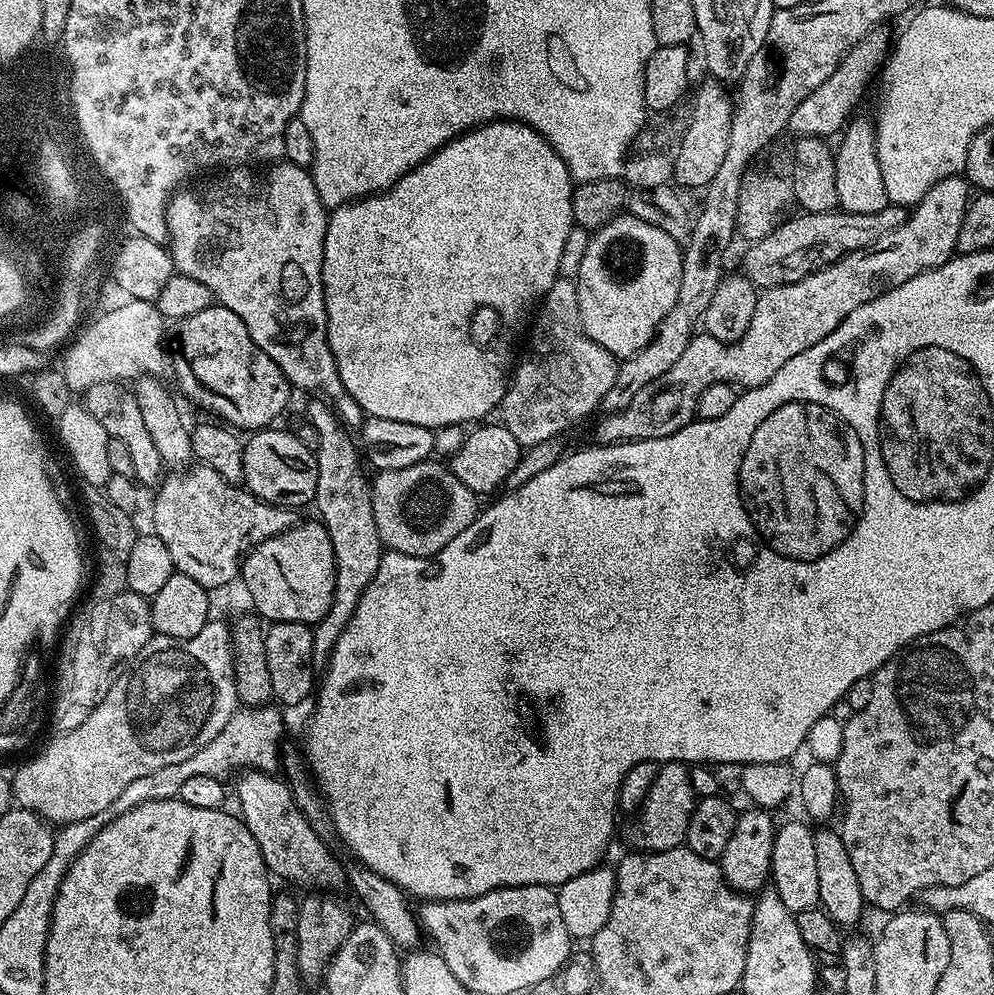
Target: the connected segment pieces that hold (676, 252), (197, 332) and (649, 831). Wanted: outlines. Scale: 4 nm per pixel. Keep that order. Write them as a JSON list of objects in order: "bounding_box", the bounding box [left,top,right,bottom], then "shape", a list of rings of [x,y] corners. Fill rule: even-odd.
[{"bounding_box":[576,214,682,358],"shape":[[[621,214],[614,217],[610,222],[606,222],[601,228],[595,229],[589,235],[588,245],[586,246],[586,255],[582,258],[582,267],[576,275],[576,289],[578,290],[578,314],[582,318],[582,326],[586,330],[586,334],[590,334],[590,338],[594,338],[594,342],[598,342],[598,346],[602,346],[606,350],[610,350],[610,354],[617,358],[627,358],[638,354],[638,350],[642,350],[654,338],[654,334],[658,330],[662,318],[666,318],[666,314],[670,314],[670,306],[674,306],[674,302],[678,298],[678,282],[682,282],[682,255],[681,247],[676,241],[664,230],[658,226],[651,225],[650,222],[643,221],[642,218],[631,214]]]},{"bounding_box":[170,306,294,430],"shape":[[[213,306],[206,310],[198,310],[198,314],[190,314],[175,325],[176,333],[170,336],[170,372],[176,375],[176,384],[180,387],[179,395],[193,400],[200,408],[208,412],[217,412],[219,419],[233,429],[248,428],[259,430],[275,425],[276,420],[284,412],[288,399],[294,395],[294,389],[287,378],[278,370],[274,358],[263,352],[250,338],[246,326],[242,326],[242,318],[234,314],[234,310],[226,310]]]},{"bounding_box":[628,762,698,852],"shape":[[[665,762],[660,765],[643,804],[635,813],[636,821],[628,828],[629,849],[638,852],[661,852],[681,847],[685,843],[686,830],[690,826],[690,818],[698,799],[691,786],[689,769],[689,765],[683,762]]]}]

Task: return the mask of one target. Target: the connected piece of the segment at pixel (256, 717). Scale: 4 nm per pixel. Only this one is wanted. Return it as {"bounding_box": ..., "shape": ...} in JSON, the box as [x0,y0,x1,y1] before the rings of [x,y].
{"bounding_box":[111,706,284,816],"shape":[[[276,706],[237,707],[230,722],[226,722],[226,726],[218,734],[218,738],[198,750],[198,754],[182,762],[174,762],[174,766],[162,766],[162,770],[154,770],[154,774],[145,774],[142,778],[130,782],[130,786],[126,786],[126,790],[122,790],[120,797],[112,804],[111,815],[121,816],[134,806],[142,806],[142,802],[175,800],[179,797],[183,784],[194,774],[228,778],[231,772],[239,773],[241,770],[275,773],[282,756],[280,739],[284,736],[284,716],[279,711],[283,712]]]}

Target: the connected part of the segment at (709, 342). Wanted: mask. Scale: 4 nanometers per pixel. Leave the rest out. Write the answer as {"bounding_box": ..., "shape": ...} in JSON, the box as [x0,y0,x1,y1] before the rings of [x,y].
{"bounding_box":[595,175,970,446],"shape":[[[963,175],[944,178],[909,211],[908,220],[902,222],[902,226],[898,226],[898,230],[890,230],[890,234],[882,234],[882,238],[878,238],[878,242],[866,246],[866,250],[854,250],[849,256],[843,256],[838,262],[817,272],[812,272],[806,278],[793,284],[763,289],[756,298],[754,318],[750,322],[746,334],[742,334],[740,340],[734,341],[733,344],[724,344],[718,338],[707,334],[693,336],[690,346],[686,346],[682,358],[678,358],[678,362],[674,362],[674,366],[670,366],[670,370],[666,370],[666,374],[662,374],[662,378],[654,378],[654,382],[642,386],[642,390],[638,390],[638,394],[634,394],[630,406],[626,406],[620,412],[601,415],[601,420],[596,424],[595,443],[603,446],[605,444],[623,444],[633,440],[666,438],[697,419],[698,398],[702,398],[702,390],[706,390],[706,386],[731,384],[747,390],[770,382],[770,378],[774,378],[774,374],[778,374],[778,370],[782,370],[782,366],[786,366],[786,362],[790,362],[790,358],[794,358],[794,354],[802,354],[802,350],[810,350],[810,346],[822,342],[822,338],[826,338],[826,334],[833,332],[849,314],[858,310],[858,306],[862,306],[866,302],[886,294],[894,286],[902,286],[902,282],[910,282],[910,278],[918,278],[918,274],[922,274],[926,270],[934,270],[952,259],[957,251],[958,234],[969,203],[970,185],[967,179]]]}

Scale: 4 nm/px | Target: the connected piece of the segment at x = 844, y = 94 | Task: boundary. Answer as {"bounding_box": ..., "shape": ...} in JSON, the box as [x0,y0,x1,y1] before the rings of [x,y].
{"bounding_box":[787,27,890,138],"shape":[[[875,27],[869,30],[842,58],[837,69],[827,78],[826,82],[823,82],[812,94],[802,99],[802,102],[798,103],[797,108],[790,115],[787,125],[787,131],[794,133],[795,137],[802,136],[818,136],[821,138],[829,138],[828,136],[834,134],[837,135],[847,125],[848,121],[853,117],[856,106],[859,104],[860,99],[864,96],[864,91],[868,88],[868,83],[872,79],[877,79],[878,73],[883,69],[886,63],[886,57],[890,52],[890,36],[883,32],[883,27]]]}

